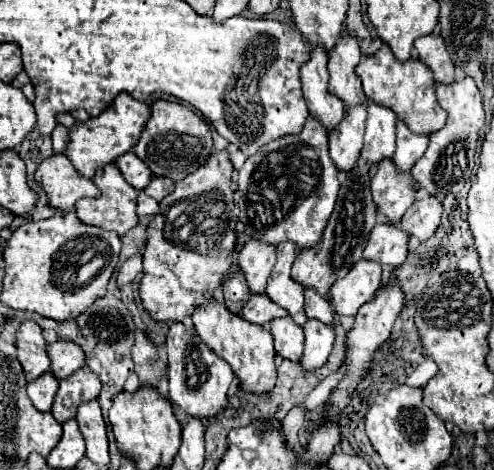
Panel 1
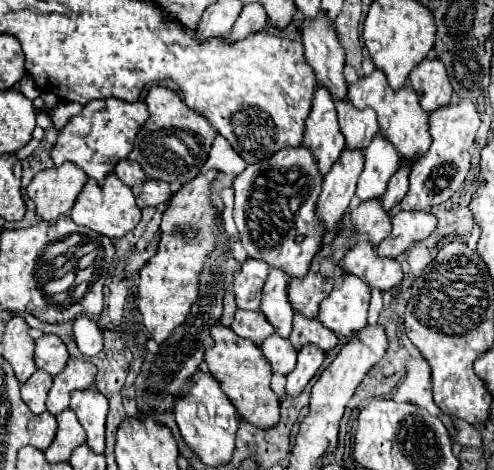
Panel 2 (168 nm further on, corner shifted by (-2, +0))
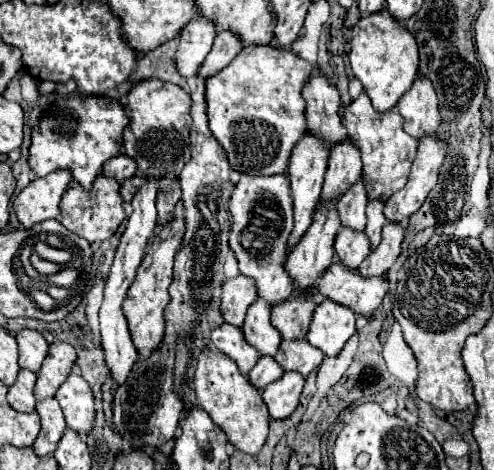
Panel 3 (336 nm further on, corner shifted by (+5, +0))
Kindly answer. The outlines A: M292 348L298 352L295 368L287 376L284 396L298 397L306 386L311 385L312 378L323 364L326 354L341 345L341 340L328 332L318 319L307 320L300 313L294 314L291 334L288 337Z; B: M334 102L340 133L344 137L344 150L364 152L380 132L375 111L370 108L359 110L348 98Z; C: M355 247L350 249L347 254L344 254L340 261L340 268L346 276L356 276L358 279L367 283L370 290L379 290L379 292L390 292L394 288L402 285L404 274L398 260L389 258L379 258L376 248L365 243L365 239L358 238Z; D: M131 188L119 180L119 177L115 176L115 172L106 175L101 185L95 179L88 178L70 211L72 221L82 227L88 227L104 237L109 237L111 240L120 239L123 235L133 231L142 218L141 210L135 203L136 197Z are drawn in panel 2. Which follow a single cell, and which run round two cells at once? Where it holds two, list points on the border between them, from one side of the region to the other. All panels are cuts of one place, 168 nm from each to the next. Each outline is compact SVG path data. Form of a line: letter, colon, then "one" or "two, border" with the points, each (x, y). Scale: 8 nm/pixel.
A: two, border (298, 352), (307, 344), (310, 344), (325, 354)
B: one
C: one
D: one

